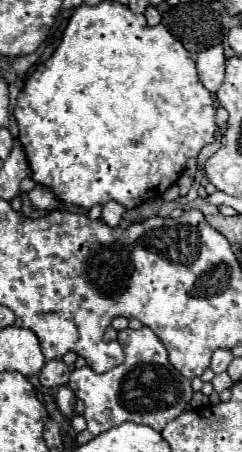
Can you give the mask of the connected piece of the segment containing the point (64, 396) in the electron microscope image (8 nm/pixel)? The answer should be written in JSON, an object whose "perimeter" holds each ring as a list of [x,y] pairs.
{"perimeter":[[[60,386],[60,388],[58,388],[56,404],[58,404],[58,410],[62,412],[62,416],[66,416],[66,418],[72,418],[72,416],[74,416],[76,396],[74,396],[74,392],[72,392],[68,386]]]}

